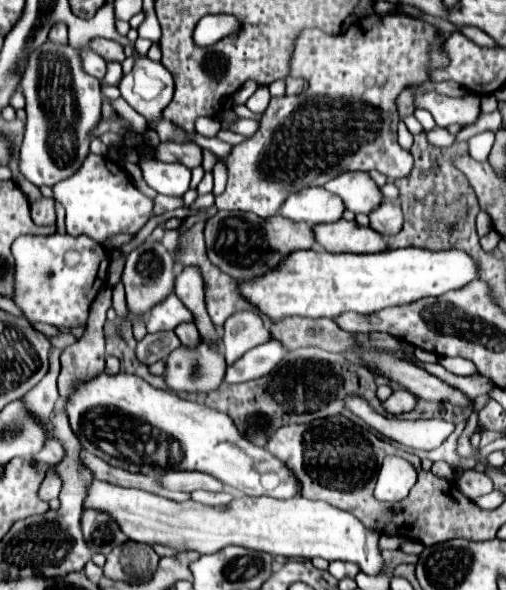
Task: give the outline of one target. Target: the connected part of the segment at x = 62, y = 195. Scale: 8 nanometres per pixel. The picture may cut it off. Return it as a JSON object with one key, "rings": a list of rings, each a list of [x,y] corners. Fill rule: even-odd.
{"rings":[[[88,154],[82,168],[52,190],[56,202],[66,208],[66,232],[70,236],[90,236],[98,244],[116,234],[136,234],[152,216],[152,200],[140,194],[124,168],[108,156]]]}

